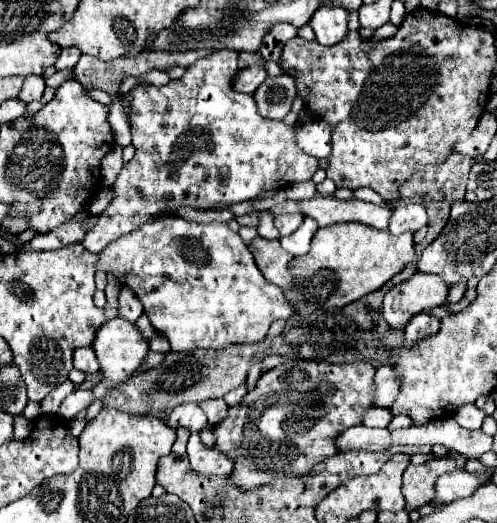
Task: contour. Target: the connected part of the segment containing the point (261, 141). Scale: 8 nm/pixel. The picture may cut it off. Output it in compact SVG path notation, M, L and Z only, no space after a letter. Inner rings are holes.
M220 50L188 66L184 76L178 80L170 80L164 86L136 86L126 94L126 100L130 102L130 126L136 156L124 164L116 182L112 184L114 198L110 200L108 208L96 216L96 224L86 232L82 246L88 252L98 254L122 234L128 234L140 228L140 224L160 216L164 210L174 210L182 204L210 210L218 204L246 202L266 190L282 190L288 184L312 180L314 172L318 170L318 158L298 148L294 126L286 124L284 120L260 116L254 98L234 90L232 80L236 72L238 54L232 50Z

